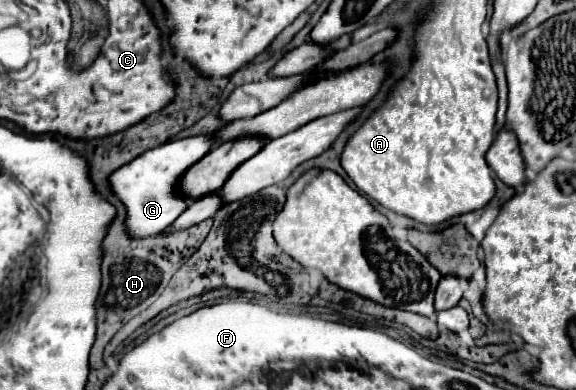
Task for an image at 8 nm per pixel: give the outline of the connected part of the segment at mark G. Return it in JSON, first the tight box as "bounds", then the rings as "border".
{"bounds":[111,134,215,238],"border":[[[199,134],[181,140],[171,140],[163,146],[143,152],[133,162],[125,164],[123,168],[111,174],[111,186],[127,206],[127,228],[131,236],[147,238],[151,234],[163,232],[169,224],[173,224],[173,220],[177,220],[177,216],[181,216],[181,212],[185,212],[189,200],[185,200],[177,192],[177,182],[181,180],[185,170],[191,168],[191,164],[201,160],[201,156],[205,156],[205,152],[215,146],[215,142],[215,134]]]}

